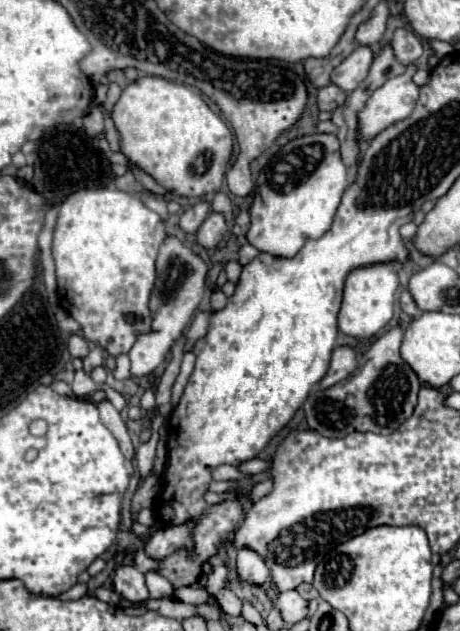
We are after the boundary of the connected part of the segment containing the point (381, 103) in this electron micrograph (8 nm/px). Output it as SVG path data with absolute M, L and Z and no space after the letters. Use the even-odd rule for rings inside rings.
M411 64L405 74L389 78L379 90L371 94L367 106L359 112L359 140L371 140L393 122L407 118L419 96L411 76L415 74Z

